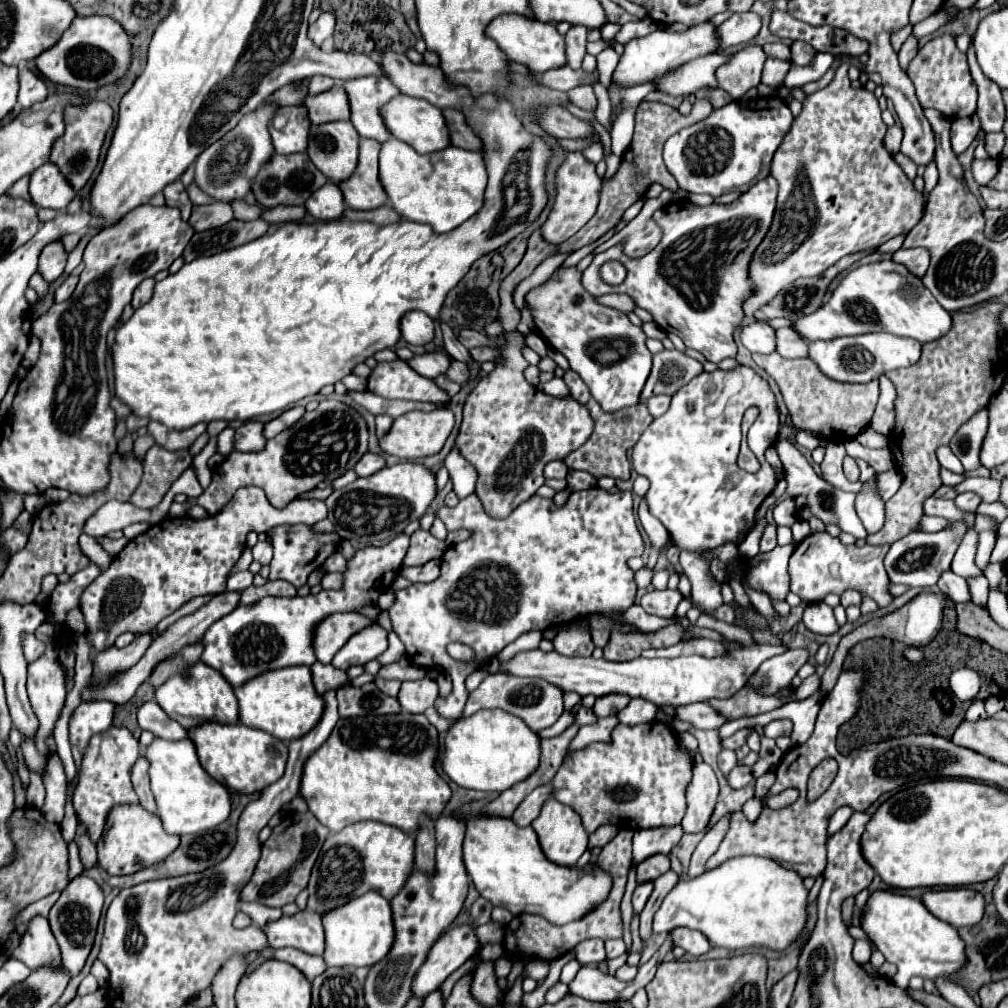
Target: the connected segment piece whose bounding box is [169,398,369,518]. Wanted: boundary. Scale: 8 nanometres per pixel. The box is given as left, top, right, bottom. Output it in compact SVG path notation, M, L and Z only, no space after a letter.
M325 398L323 402L319 402L317 410L305 412L305 416L297 424L269 440L261 452L233 450L217 472L221 484L219 480L215 482L213 468L213 480L209 488L199 498L189 498L183 503L173 502L169 516L185 516L191 504L199 504L207 510L207 514L215 514L231 500L231 494L243 486L263 488L275 508L285 508L293 498L313 490L319 482L331 482L343 476L347 470L353 470L353 464L357 464L357 460L367 454L367 442L369 428L365 418L355 408L335 398Z

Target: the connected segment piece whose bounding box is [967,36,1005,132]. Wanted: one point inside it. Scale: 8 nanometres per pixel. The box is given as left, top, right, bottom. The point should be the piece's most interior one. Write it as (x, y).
(990, 108)

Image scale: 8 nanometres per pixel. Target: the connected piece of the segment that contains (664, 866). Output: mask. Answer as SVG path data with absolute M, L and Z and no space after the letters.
M665 854L651 856L651 858L643 860L643 862L637 866L637 884L653 882L653 880L659 878L665 870L669 870L669 856L665 856Z

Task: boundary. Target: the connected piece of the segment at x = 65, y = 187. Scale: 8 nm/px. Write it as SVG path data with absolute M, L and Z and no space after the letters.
M51 162L43 164L29 176L29 196L35 206L65 210L75 198L75 190Z

